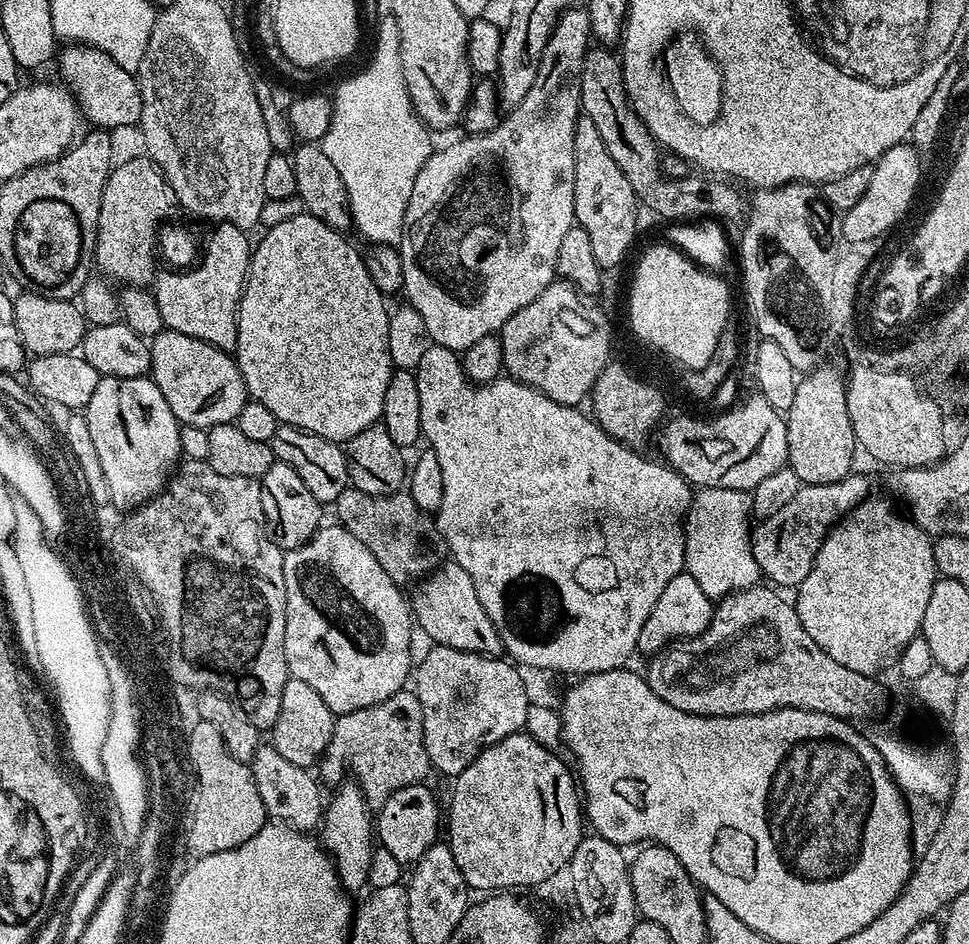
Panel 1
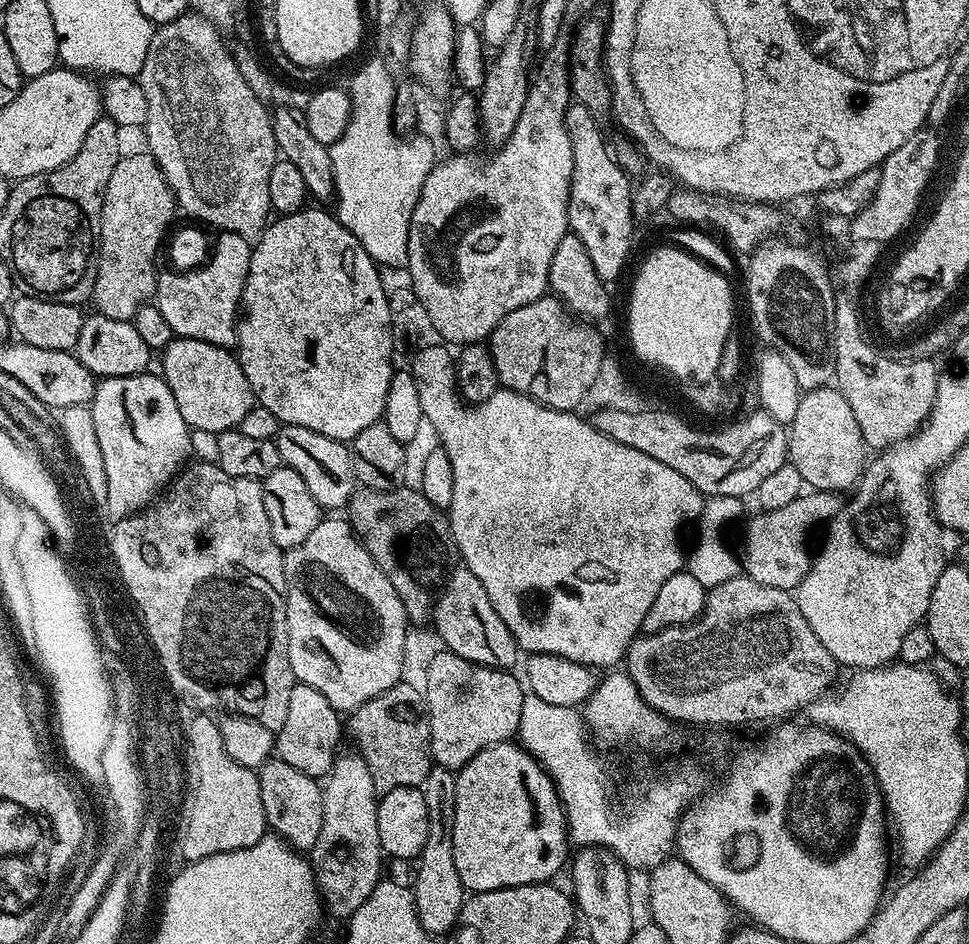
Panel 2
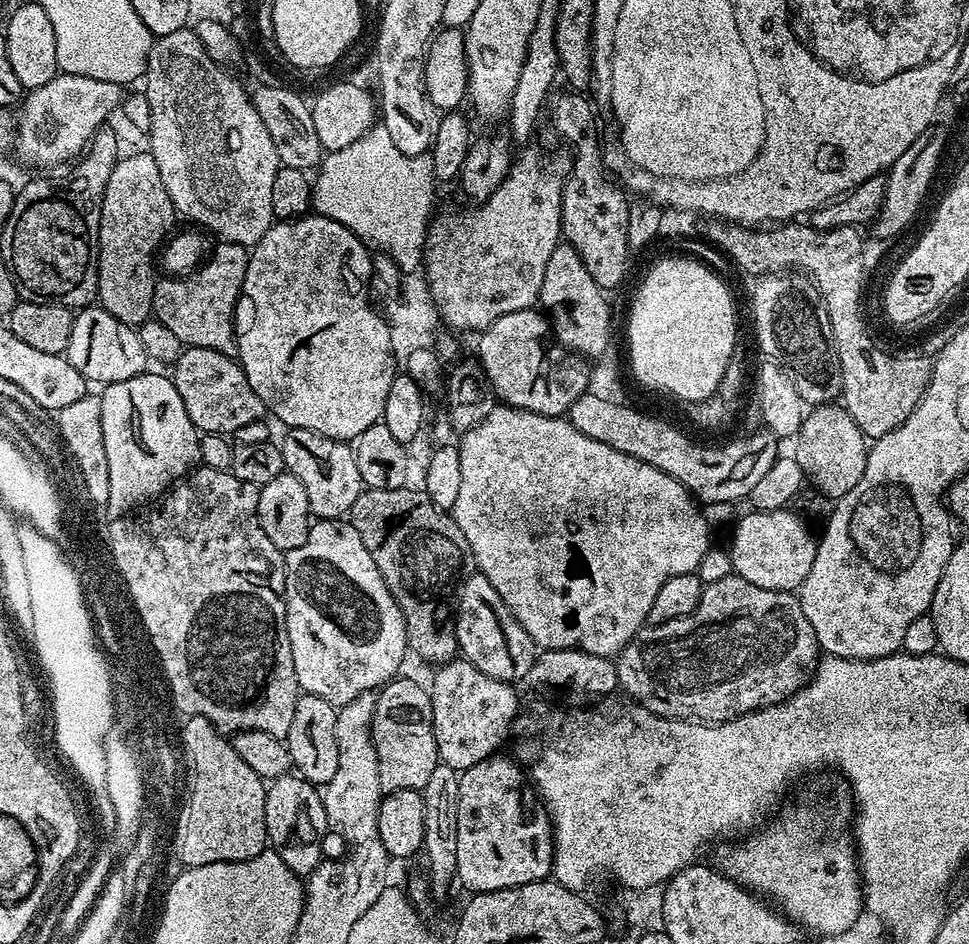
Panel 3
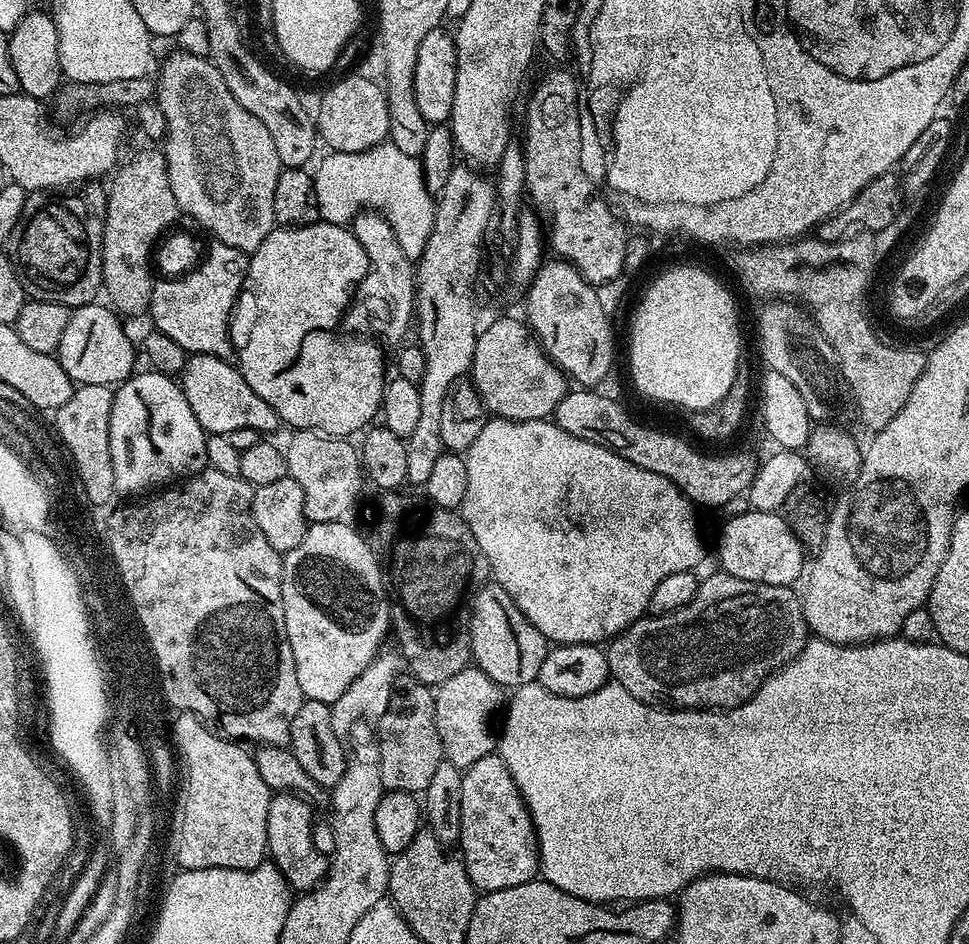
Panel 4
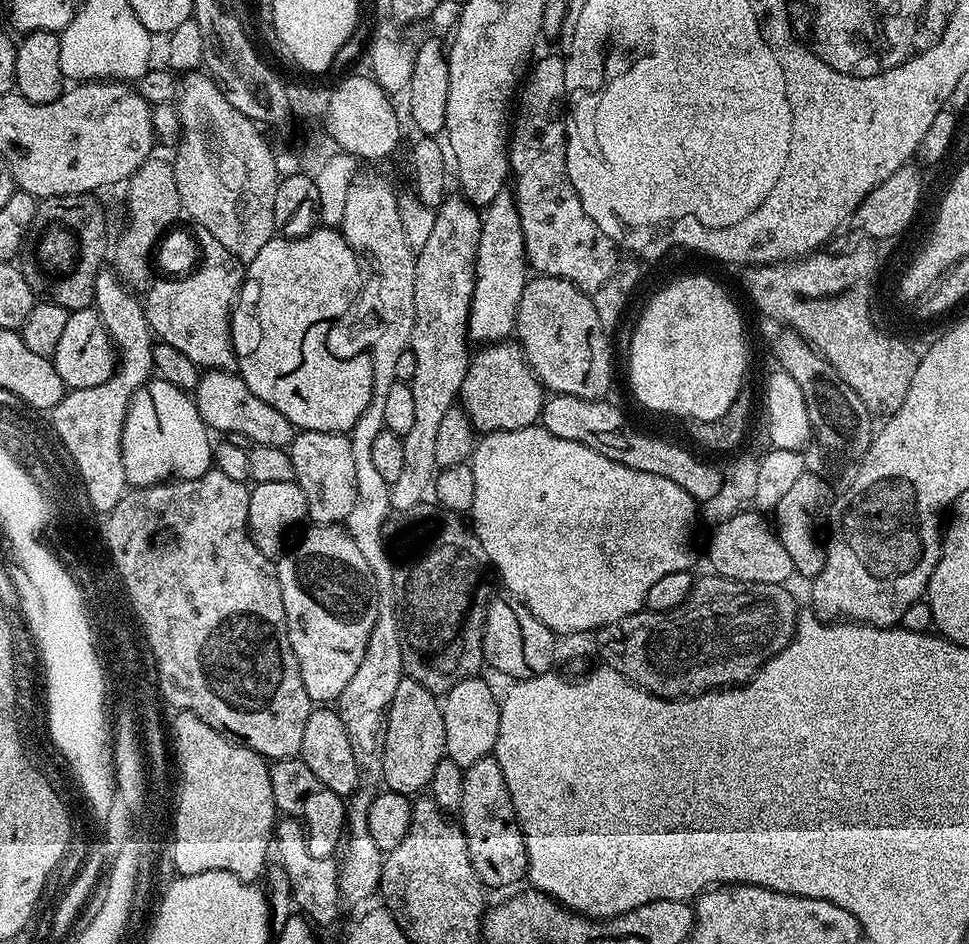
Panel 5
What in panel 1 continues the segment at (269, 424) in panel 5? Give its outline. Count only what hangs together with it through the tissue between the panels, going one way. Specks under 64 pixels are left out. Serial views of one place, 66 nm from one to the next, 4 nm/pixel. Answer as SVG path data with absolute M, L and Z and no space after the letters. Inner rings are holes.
M165 330L151 337L152 371L150 379L162 390L162 398L174 410L181 425L213 428L231 424L242 414L242 406L248 403L248 387L238 370L235 359L210 342L190 338L190 334L178 334Z

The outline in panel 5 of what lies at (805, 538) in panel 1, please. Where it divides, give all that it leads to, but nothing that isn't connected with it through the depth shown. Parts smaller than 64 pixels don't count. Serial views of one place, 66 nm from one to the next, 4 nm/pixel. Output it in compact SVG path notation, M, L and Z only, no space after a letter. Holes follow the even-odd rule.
M741 510L719 521L721 524L717 526L716 533L712 536L712 545L708 548L711 571L738 582L784 584L794 576L790 554L786 552L773 525L769 521L767 524L763 515L750 511L752 510Z

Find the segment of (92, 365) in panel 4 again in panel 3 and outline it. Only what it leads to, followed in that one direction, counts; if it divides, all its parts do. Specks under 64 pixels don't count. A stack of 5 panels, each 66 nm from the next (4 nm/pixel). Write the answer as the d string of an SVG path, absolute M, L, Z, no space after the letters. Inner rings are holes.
M99 306L81 308L75 313L75 317L66 355L70 366L74 366L74 370L78 370L78 374L82 374L85 380L93 385L107 386L140 376L149 367L144 340L133 325L118 322L114 314Z

